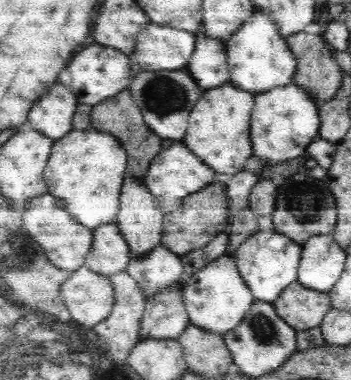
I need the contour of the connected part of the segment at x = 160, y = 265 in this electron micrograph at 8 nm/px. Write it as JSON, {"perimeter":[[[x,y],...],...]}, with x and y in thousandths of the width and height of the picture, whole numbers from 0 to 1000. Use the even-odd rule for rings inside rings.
{"perimeter":[[[462,639],[422,671],[373,682],[356,716],[393,742],[416,792],[484,753],[519,755],[519,739],[530,732],[516,674],[479,658]]]}

